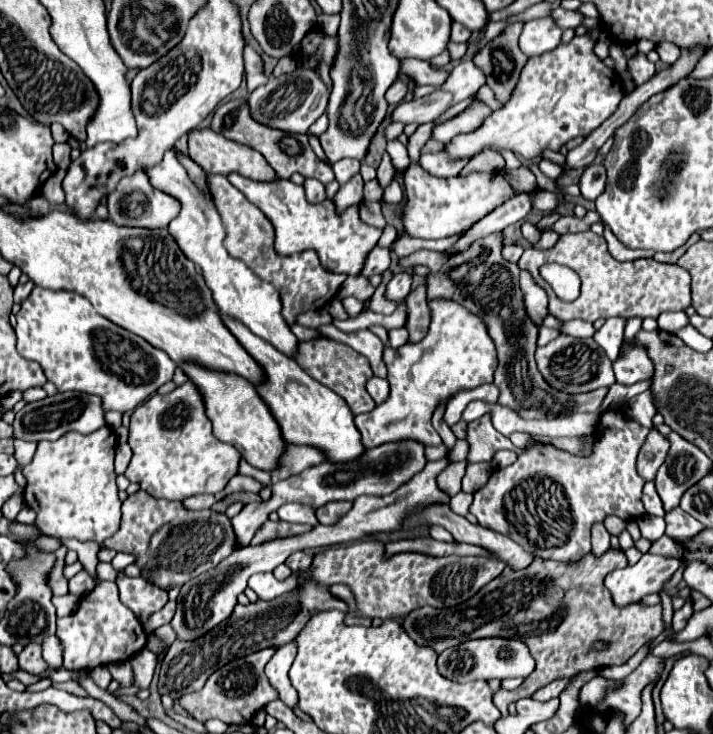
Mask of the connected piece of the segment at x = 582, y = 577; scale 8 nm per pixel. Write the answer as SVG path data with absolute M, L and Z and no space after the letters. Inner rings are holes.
M613 548L601 558L589 554L581 564L555 564L555 560L535 558L535 562L521 572L505 568L461 606L423 606L403 616L401 624L419 646L429 646L437 654L473 638L513 638L527 644L537 662L535 670L519 688L495 694L493 698L505 716L511 702L529 698L557 678L571 678L577 672L625 664L647 640L663 632L661 606L633 602L619 608L613 604L613 596L605 588L603 578L611 570L625 566L625 554ZM595 642L605 642L607 648L593 650Z

